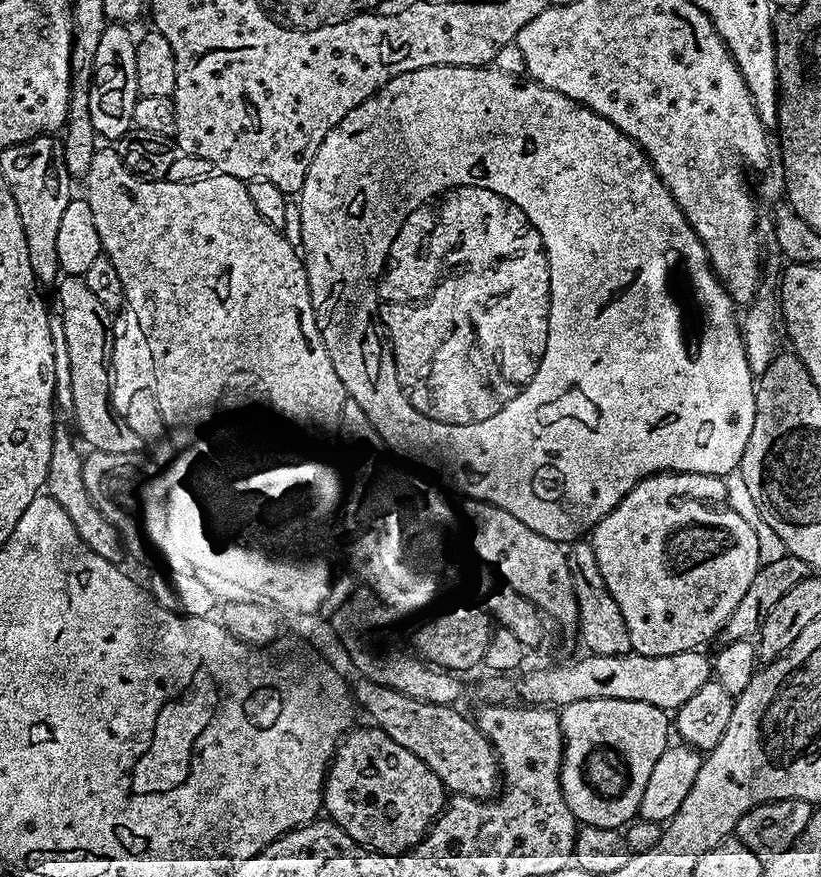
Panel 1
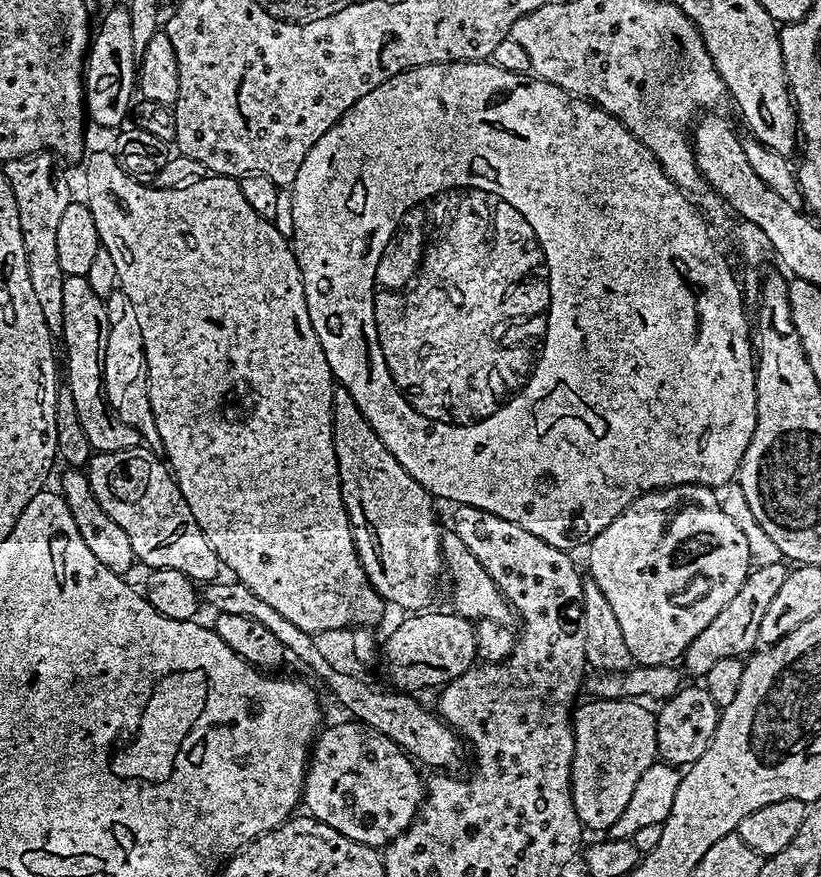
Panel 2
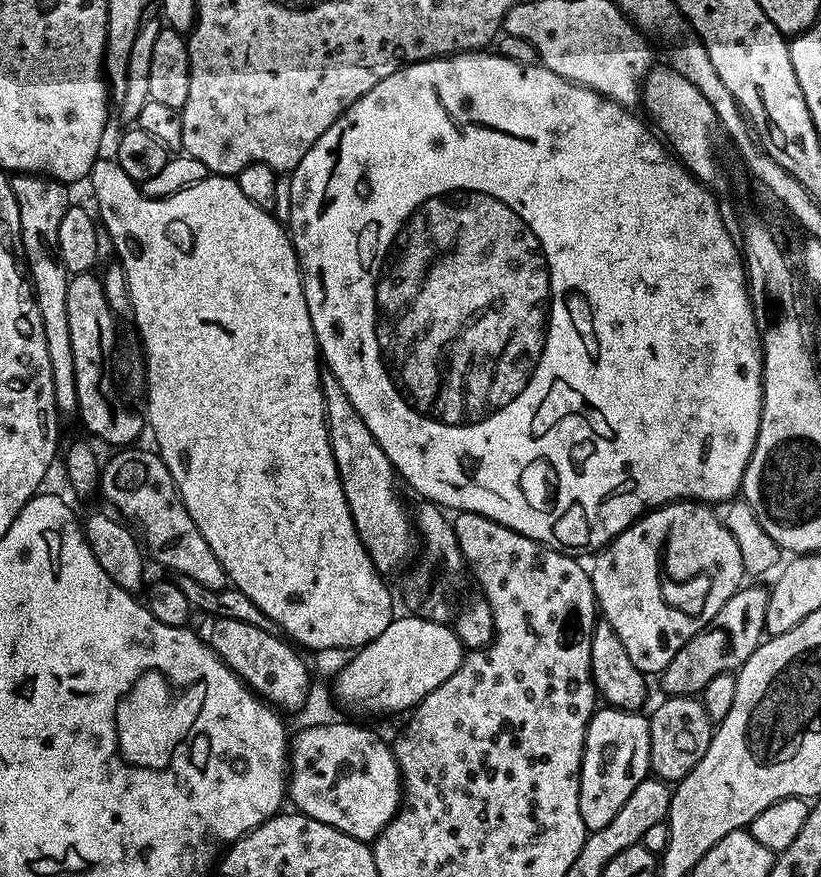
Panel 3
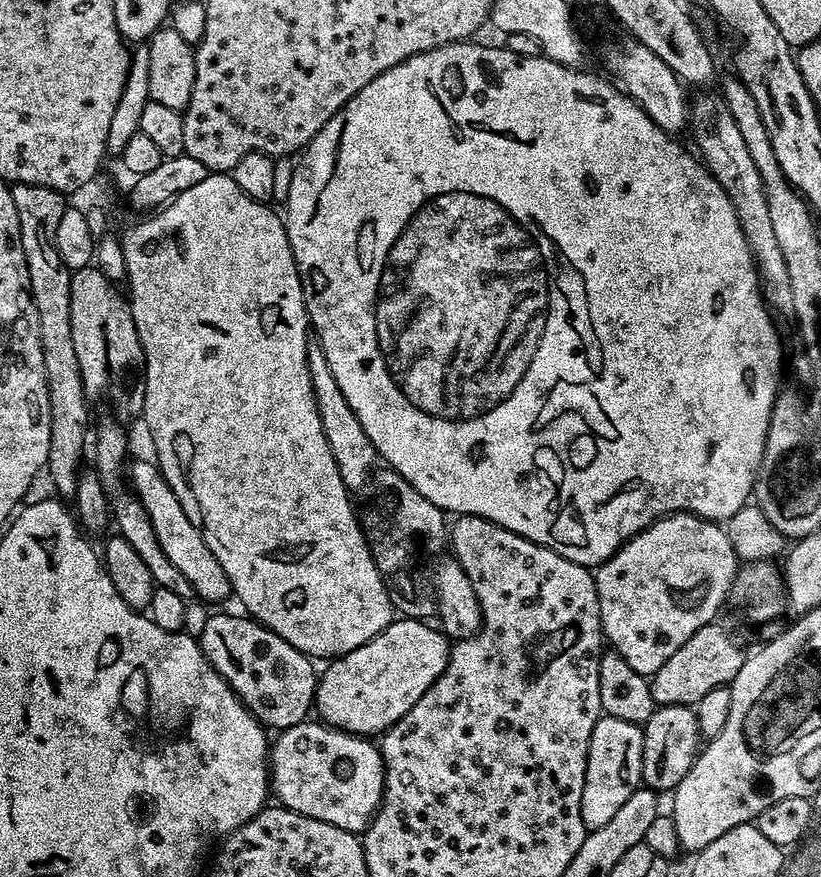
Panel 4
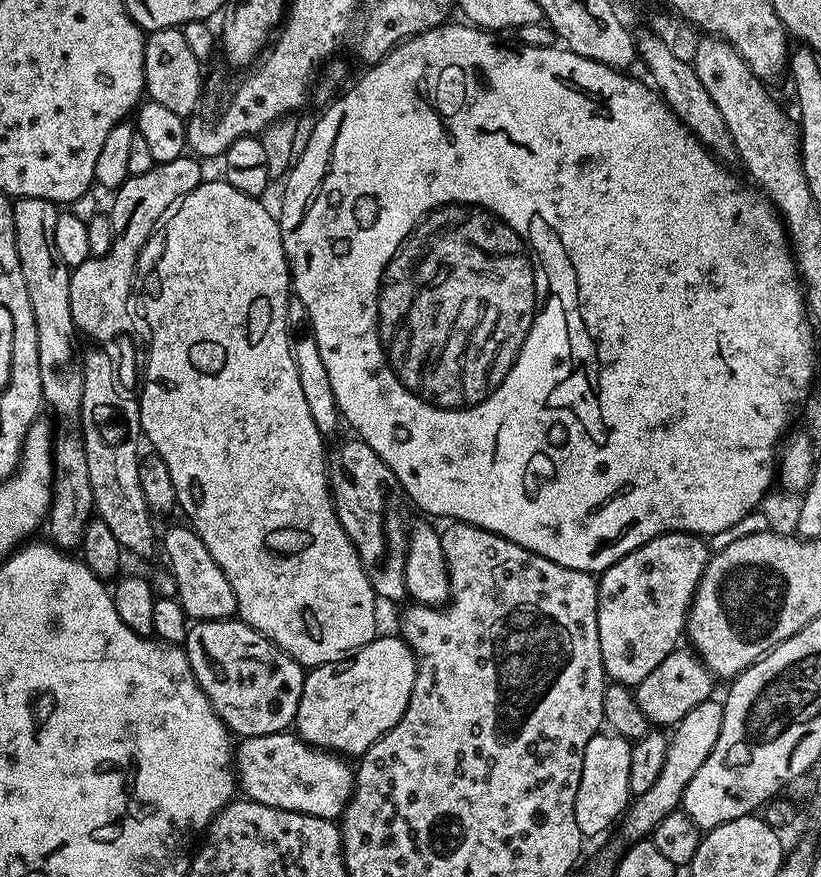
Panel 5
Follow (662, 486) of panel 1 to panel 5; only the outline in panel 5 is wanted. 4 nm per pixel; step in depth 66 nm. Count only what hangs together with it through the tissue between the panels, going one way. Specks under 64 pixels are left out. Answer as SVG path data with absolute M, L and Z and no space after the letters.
M667 532L638 546L638 550L626 554L599 573L598 638L604 675L609 681L629 686L640 684L666 654L676 651L686 632L688 610L692 607L696 588L710 559L710 551L704 544L707 543L701 537L690 532Z

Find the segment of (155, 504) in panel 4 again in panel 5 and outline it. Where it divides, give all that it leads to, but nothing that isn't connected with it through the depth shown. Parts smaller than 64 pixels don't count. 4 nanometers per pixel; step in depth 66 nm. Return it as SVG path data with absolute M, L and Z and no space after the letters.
M191 527L172 528L162 536L162 552L168 555L172 567L170 576L175 583L175 595L184 607L184 613L193 621L227 620L237 615L236 595L218 562L206 550L202 538Z

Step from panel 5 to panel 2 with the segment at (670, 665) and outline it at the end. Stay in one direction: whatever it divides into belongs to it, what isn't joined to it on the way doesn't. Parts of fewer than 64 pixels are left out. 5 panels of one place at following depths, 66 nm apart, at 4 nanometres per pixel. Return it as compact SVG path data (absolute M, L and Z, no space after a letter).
M779 563L774 566L753 567L749 571L746 582L742 582L742 590L738 590L738 594L734 594L734 598L730 598L730 602L722 606L718 618L714 618L714 622L710 622L710 626L706 626L706 630L702 630L702 634L698 634L698 638L694 638L694 642L690 642L690 646L684 651L682 668L685 673L688 671L696 678L703 678L724 658L747 657L760 644L758 626L762 626L762 617L770 607L774 594L778 594L782 582L786 582L789 569L784 567L783 563Z

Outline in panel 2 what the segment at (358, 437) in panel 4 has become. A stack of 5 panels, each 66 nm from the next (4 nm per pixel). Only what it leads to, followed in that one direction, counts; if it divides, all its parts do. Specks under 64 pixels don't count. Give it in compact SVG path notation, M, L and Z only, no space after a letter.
M337 387L332 394L332 437L336 461L340 471L340 489L342 502L348 511L348 520L352 523L352 537L356 543L356 553L364 567L368 583L389 605L397 604L400 608L408 608L409 613L415 614L427 609L436 592L436 579L440 572L445 571L444 558L440 550L442 525L436 521L434 497L426 491L386 450L382 438L374 434L370 422L358 410L358 402L345 388Z

